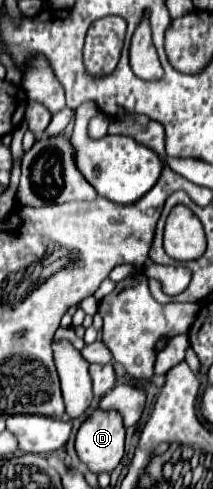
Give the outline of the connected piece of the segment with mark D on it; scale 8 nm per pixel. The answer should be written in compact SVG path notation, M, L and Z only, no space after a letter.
M93 411L75 435L75 451L93 473L111 473L123 459L125 427L119 413Z

